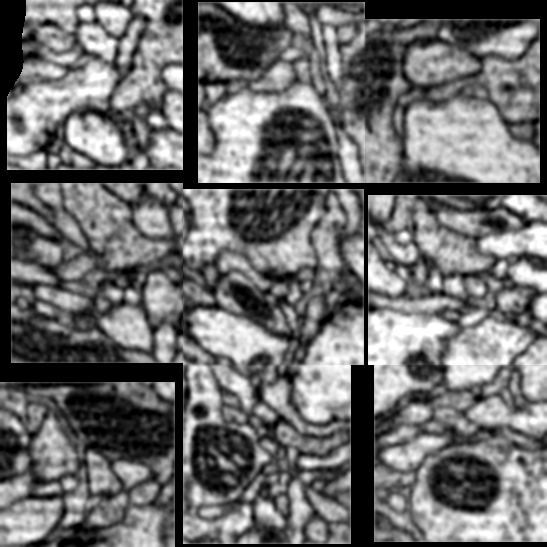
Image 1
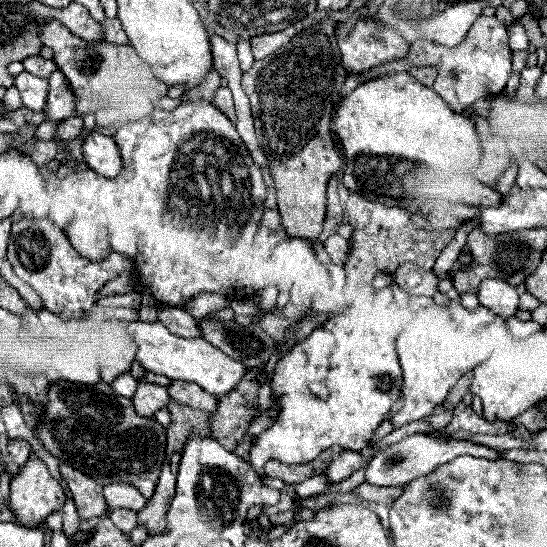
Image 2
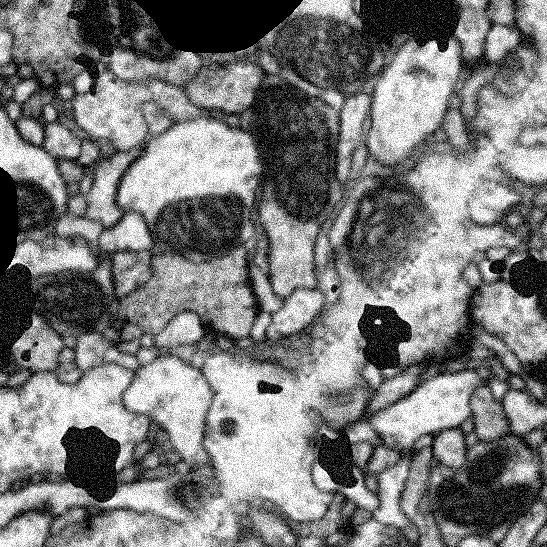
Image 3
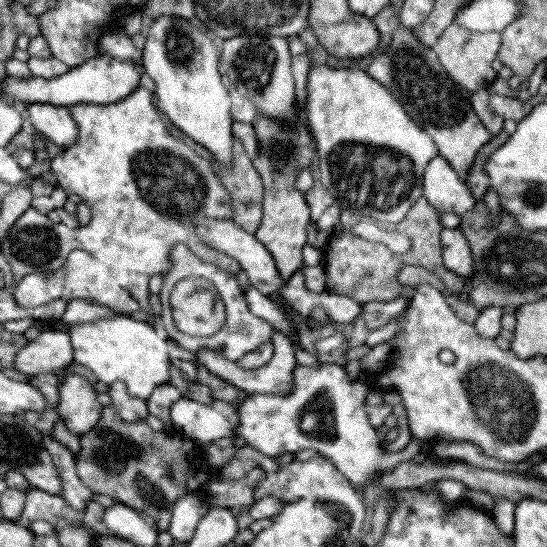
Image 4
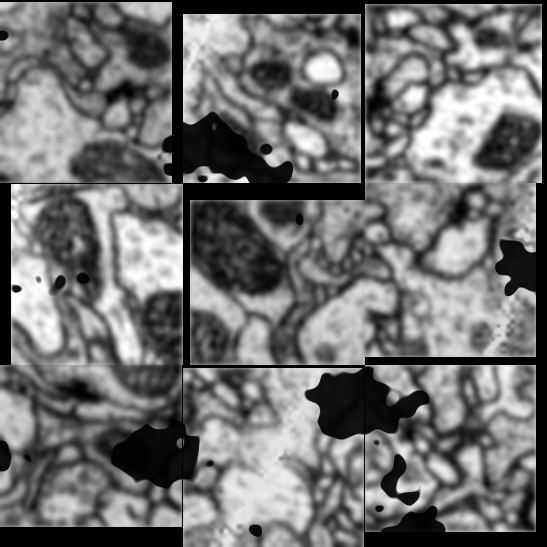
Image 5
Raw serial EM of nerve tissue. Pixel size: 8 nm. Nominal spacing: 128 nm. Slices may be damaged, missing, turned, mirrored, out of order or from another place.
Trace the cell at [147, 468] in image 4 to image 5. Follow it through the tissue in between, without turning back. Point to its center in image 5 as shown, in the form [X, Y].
[273, 71]

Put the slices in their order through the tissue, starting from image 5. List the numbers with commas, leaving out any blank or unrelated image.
5, 4, 3, 2, 1

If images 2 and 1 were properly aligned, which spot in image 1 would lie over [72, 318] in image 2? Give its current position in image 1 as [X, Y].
[118, 280]

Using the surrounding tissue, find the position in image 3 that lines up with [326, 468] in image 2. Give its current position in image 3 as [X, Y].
[272, 521]

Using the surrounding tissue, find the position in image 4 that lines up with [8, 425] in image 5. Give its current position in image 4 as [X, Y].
[367, 475]

